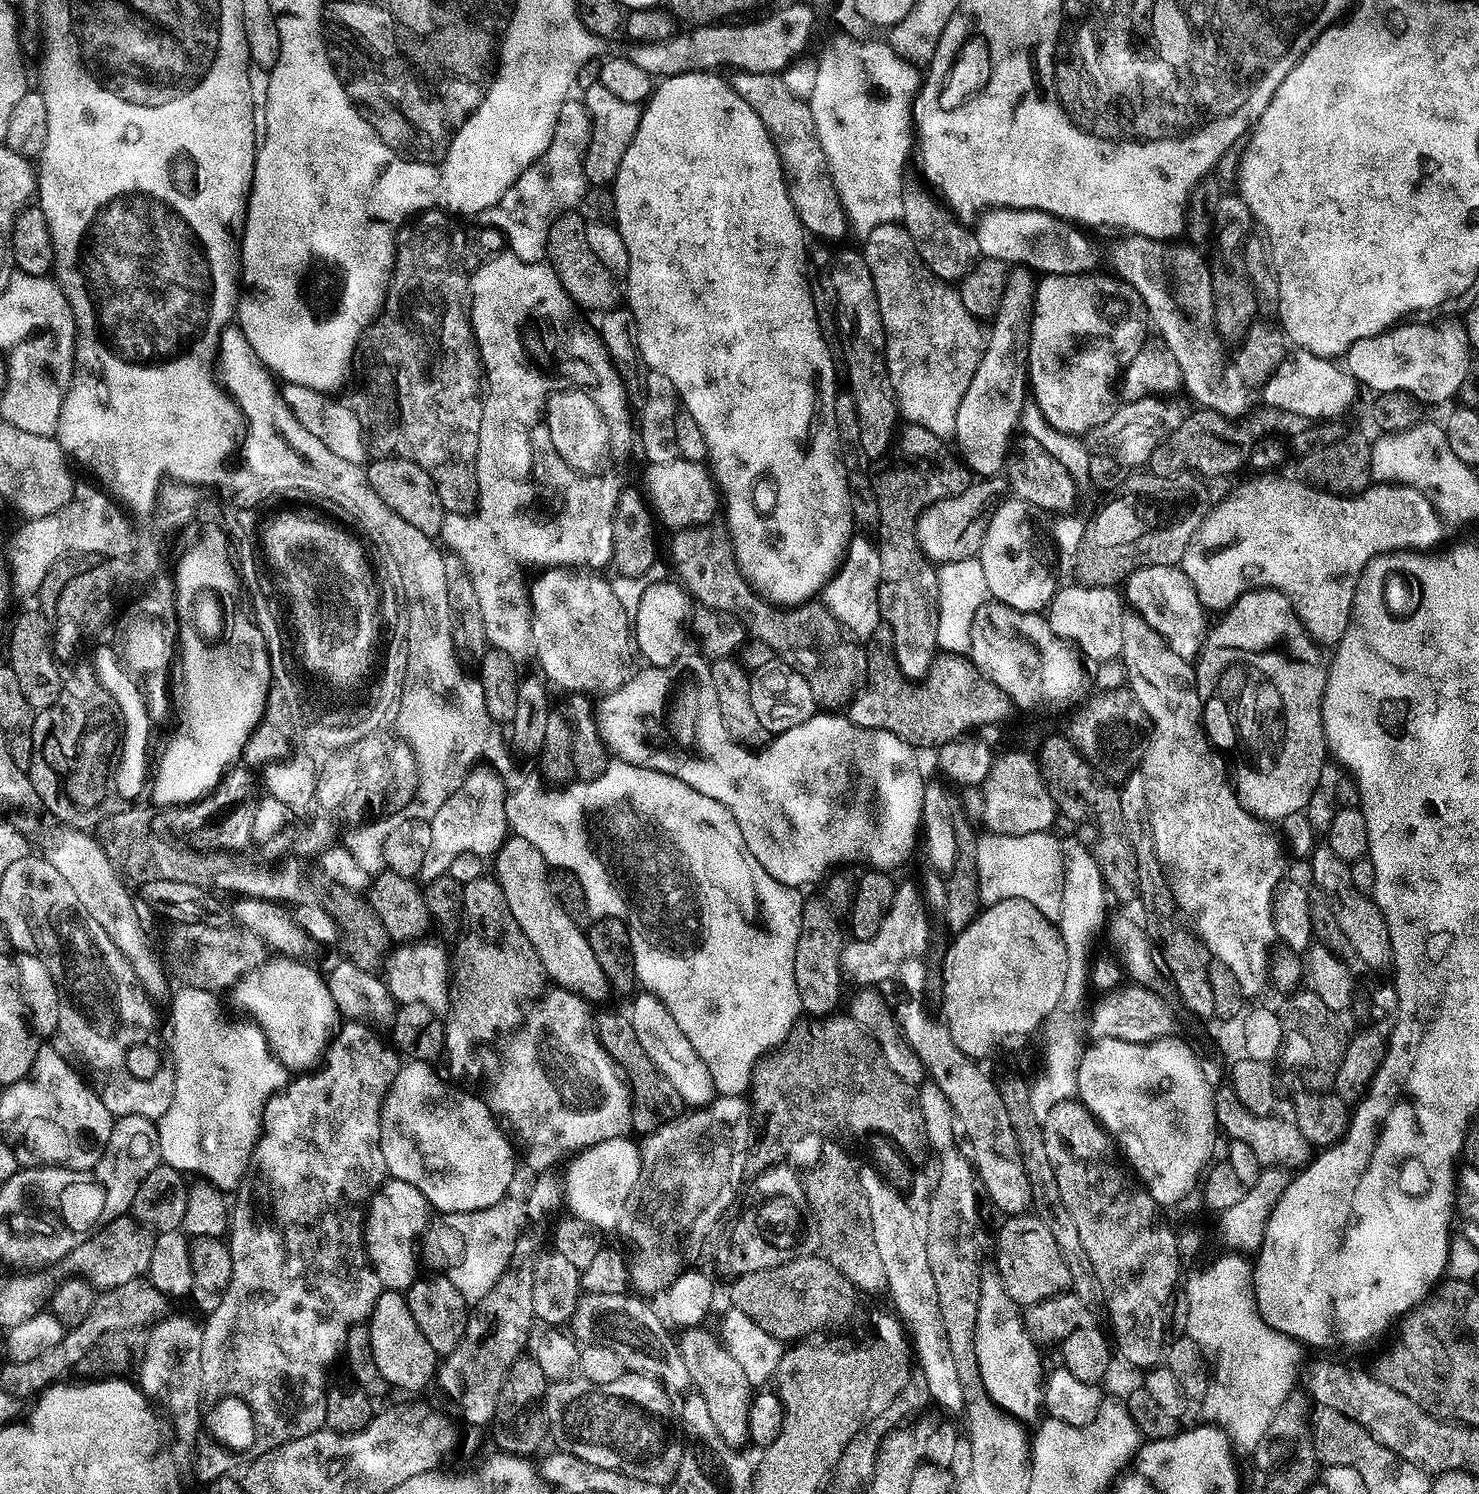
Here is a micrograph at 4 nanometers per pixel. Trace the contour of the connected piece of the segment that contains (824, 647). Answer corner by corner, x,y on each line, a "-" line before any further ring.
714,523
693,524
671,533
672,545
668,552
680,575
676,575
679,583
697,605
734,614
734,618
742,622
745,633
766,642
775,659
789,664
806,678
821,709
840,710
851,704
867,682
865,649
846,635
823,603
809,602
785,608
757,596
740,572
727,527

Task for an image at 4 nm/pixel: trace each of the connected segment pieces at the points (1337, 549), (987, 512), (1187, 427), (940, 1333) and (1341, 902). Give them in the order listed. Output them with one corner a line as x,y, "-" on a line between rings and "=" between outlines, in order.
1252,474
1221,504
1211,505
1192,541
1186,546
1182,567
1190,578
1205,609
1227,610
1242,594
1255,588
1272,588
1282,593
1296,610
1309,636
1317,645
1335,646
1346,634
1348,619
1357,588
1361,587
1364,568
1381,553
1401,546
1428,550
1444,528
1442,517
1417,489
1402,484
1373,483
1359,496
1335,496
1311,488
1303,479
1291,480
1276,474
=
980,478
971,484
966,490
953,496
946,496
941,500
929,504
924,512
916,520
916,537
918,546
926,554
926,558
933,564
941,566
948,563
958,562
962,559
975,557
982,546
982,538
986,538
988,523
992,517
992,512
1000,503
1006,492
1006,484
1000,478
=
1260,406
1260,409
1252,417
1249,415
1247,417
1248,424
1240,424
1244,422
1237,422
1210,408
1200,408
1195,411
1189,416
1187,413
1181,419
1179,426
1169,432
1163,442
1154,450
1154,454
1147,462
1147,467
1151,472
1159,476
1179,476
1182,472
1190,472
1201,478
1228,476
1246,464
1258,438
1271,436
1291,438
1297,436
1310,424
1305,416
1292,414
1290,410
1267,406
=
871,1166
859,1169
862,1190
870,1202
871,1221
874,1226
875,1243
879,1247
883,1268
888,1281
887,1295
892,1295
895,1315
905,1333
910,1337
910,1348
914,1360
924,1371
929,1397
942,1407
958,1413
964,1408
961,1383
954,1370
953,1355
944,1336
941,1307
938,1302
937,1287
930,1272
926,1256
925,1225
912,1213
912,1208
903,1200
902,1192
892,1187
=
1326,846
1313,847
1310,853
1314,878
1312,884
1315,891
1326,894
1330,902
1330,910
1334,910
1334,918
1338,918
1338,926
1346,934
1352,947
1351,955
1357,956
1364,964
1369,964
1376,972
1393,971
1392,947
1390,946
1390,930
1386,926
1386,918
1369,893
1358,890
1354,886
1354,878
1350,878
1349,861
1338,858
1334,850

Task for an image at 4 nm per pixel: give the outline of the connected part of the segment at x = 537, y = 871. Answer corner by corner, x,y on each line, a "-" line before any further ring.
512,834
496,851
494,863
498,872
496,879
506,894
510,914
514,914
514,922
522,926
522,934
530,938
530,946
534,946
542,962
545,977
552,980
553,985
583,996
590,1002
606,999
610,993
608,978
598,964
598,958
594,958
594,950
590,950
585,929
578,927
570,914
562,910
552,892
550,865
544,861
542,854
524,838

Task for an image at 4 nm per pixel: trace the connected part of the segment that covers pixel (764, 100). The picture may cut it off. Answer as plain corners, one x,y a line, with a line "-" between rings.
754,72
747,78
749,80
735,81
734,87
746,98
746,102
750,102
754,114
762,118
762,126
766,126
774,142
780,165
784,167
784,175
788,181
790,202
794,202
794,210
804,225
805,233
812,235
813,232
814,235
825,236
828,240
838,239
847,231
847,220
828,169
826,154
818,142
814,114
808,100
790,94
779,75

